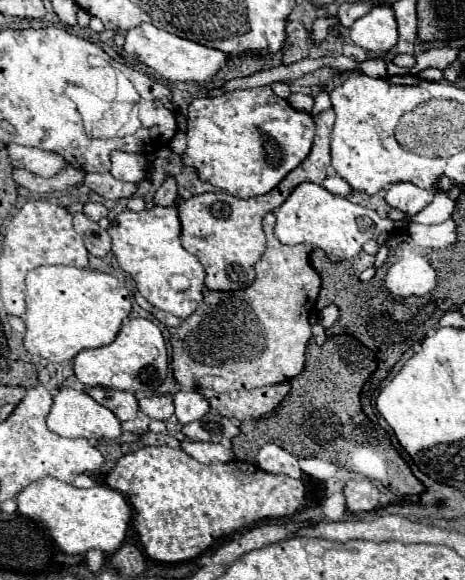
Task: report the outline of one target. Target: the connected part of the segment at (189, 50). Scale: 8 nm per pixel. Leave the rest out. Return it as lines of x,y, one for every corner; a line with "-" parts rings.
142,23
142,25
138,25
126,33
124,51
128,55
134,55
140,63
152,67
160,77
164,77
172,83
178,83
178,81
182,81
182,83
210,81
220,71
224,61
226,63
230,61
230,57
218,49
210,49
210,47
204,47
200,43
182,39
182,37
172,35
168,31
162,31
150,23

